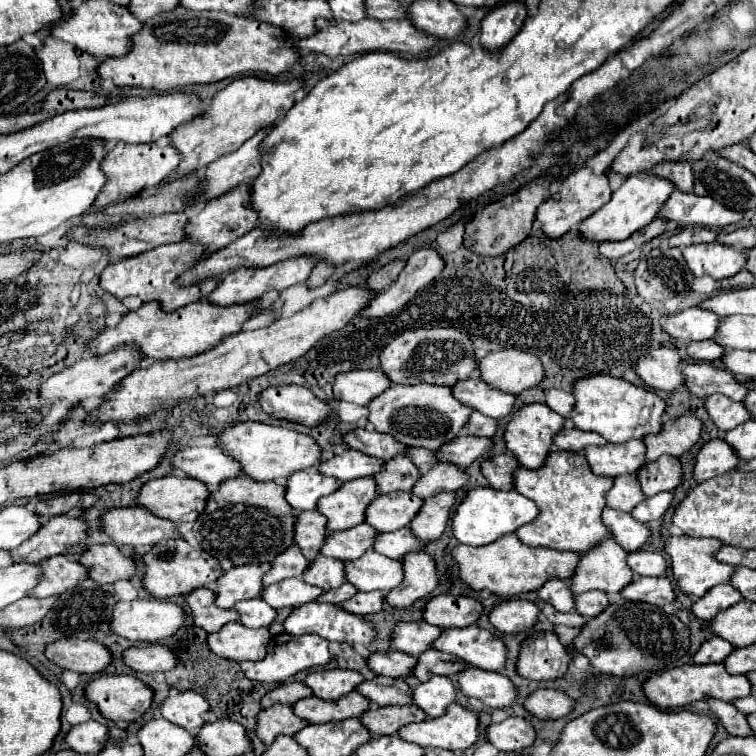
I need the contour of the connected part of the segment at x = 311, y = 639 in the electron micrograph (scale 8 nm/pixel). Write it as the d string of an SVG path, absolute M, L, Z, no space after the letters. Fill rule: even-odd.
M280 633L270 639L268 655L262 661L244 661L242 671L246 677L260 681L260 683L284 683L288 677L294 677L300 671L312 669L312 667L324 667L332 661L332 655L328 651L328 641L318 637L318 635L290 635L290 633Z

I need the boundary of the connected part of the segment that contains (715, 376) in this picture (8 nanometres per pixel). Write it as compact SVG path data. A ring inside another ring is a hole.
M690 363L684 365L686 387L698 397L708 397L712 393L722 393L734 401L742 401L748 389L726 369L710 363Z

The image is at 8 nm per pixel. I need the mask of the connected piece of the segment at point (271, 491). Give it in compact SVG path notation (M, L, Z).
M246 475L236 477L234 481L224 481L218 491L210 495L204 513L196 519L194 537L202 549L218 559L230 559L234 565L246 565L254 561L274 561L276 555L294 545L294 525L296 515L290 503L286 501L286 487L274 481L252 481Z

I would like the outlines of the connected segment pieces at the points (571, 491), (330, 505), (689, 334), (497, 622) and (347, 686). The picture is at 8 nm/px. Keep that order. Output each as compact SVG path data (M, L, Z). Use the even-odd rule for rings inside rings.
M554 451L550 453L542 469L530 471L526 467L520 467L514 473L514 479L514 489L524 497L532 499L540 509L538 521L534 521L534 525L524 525L522 529L518 529L516 535L522 543L530 547L584 553L602 543L604 539L612 537L610 529L602 523L602 511L606 507L604 495L612 489L614 479L594 475L582 453Z
M362 477L342 485L338 493L322 497L318 511L328 517L330 531L344 531L366 519L366 507L378 497L376 479Z
M690 307L682 313L662 317L660 325L674 339L702 341L702 339L714 339L720 325L720 317L702 307Z
M524 599L502 601L490 613L492 625L502 633L522 633L538 623L538 605Z
M322 669L310 673L304 683L314 691L316 697L336 701L352 693L364 679L366 677L352 669Z

